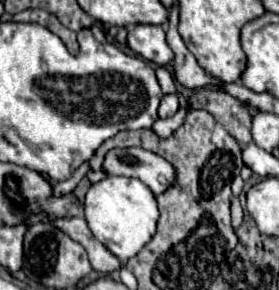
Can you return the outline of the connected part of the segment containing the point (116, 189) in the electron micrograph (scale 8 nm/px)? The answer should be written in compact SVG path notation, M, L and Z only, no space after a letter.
M111 175L89 187L83 203L83 213L93 235L113 255L117 255L121 263L125 263L129 257L133 257L133 253L137 253L137 249L143 249L143 245L149 243L159 217L155 195L147 185L143 185L137 179L111 177Z

